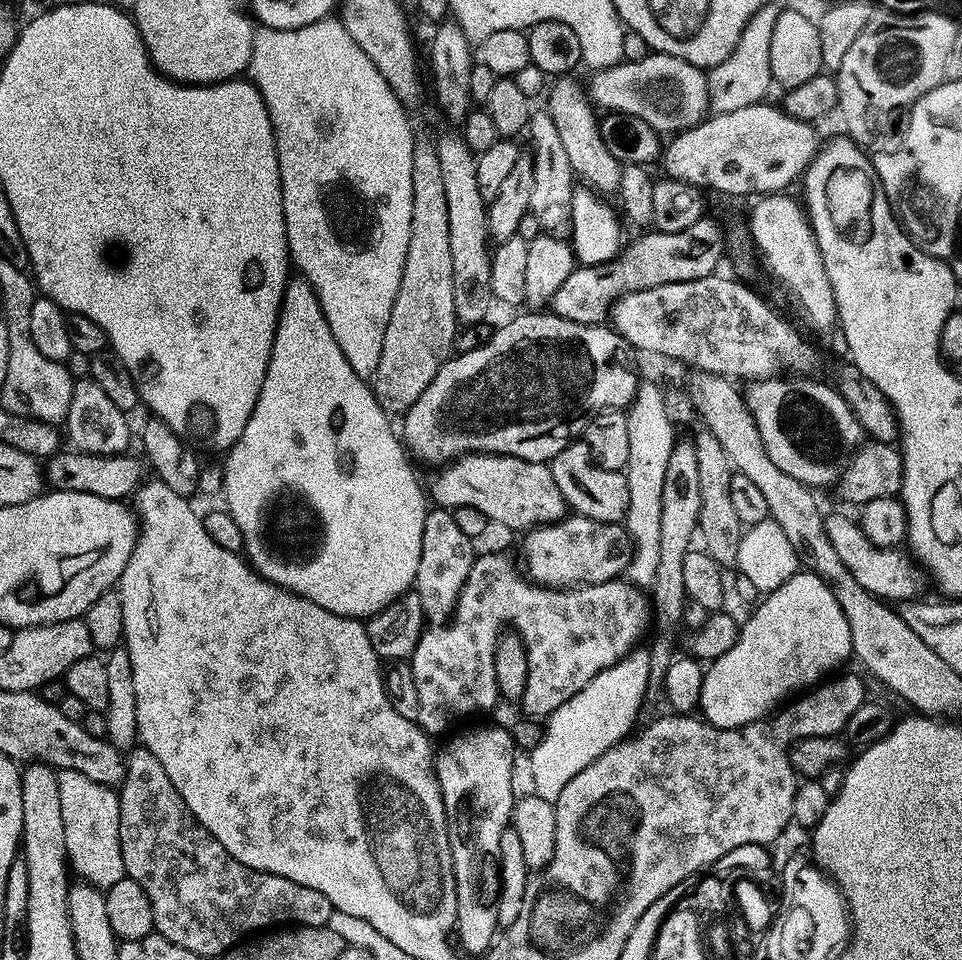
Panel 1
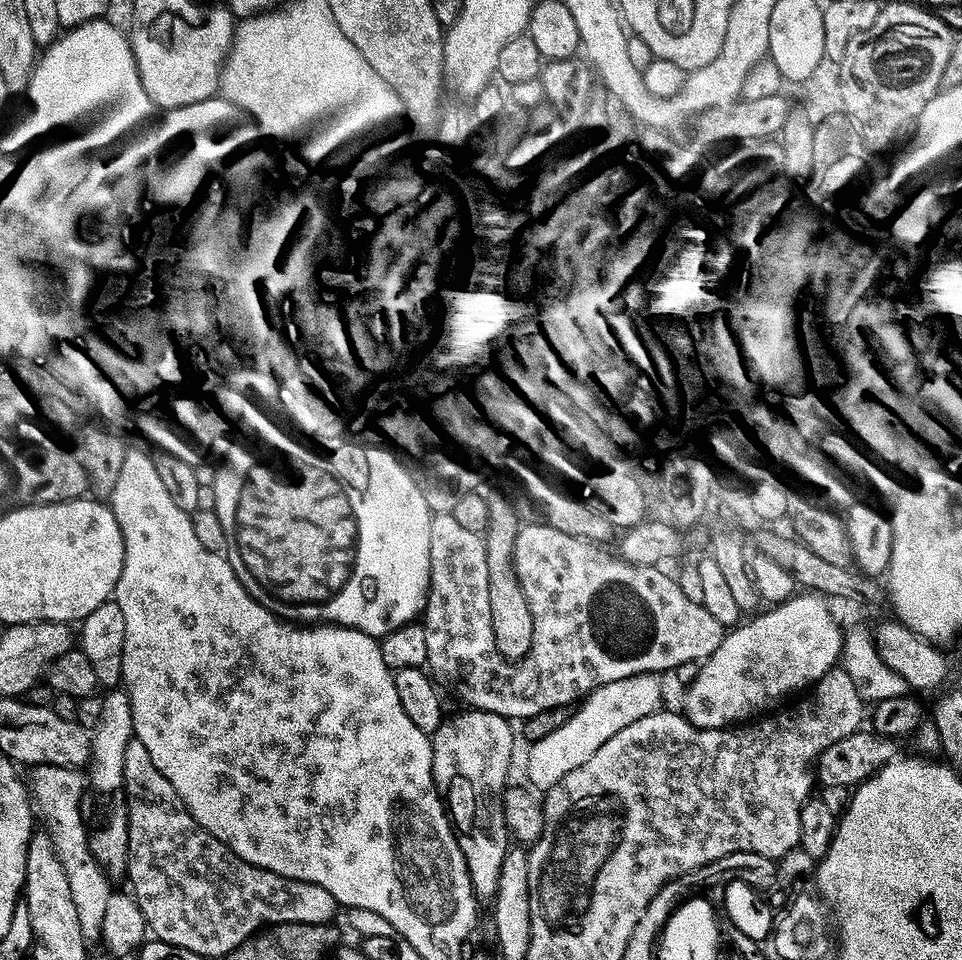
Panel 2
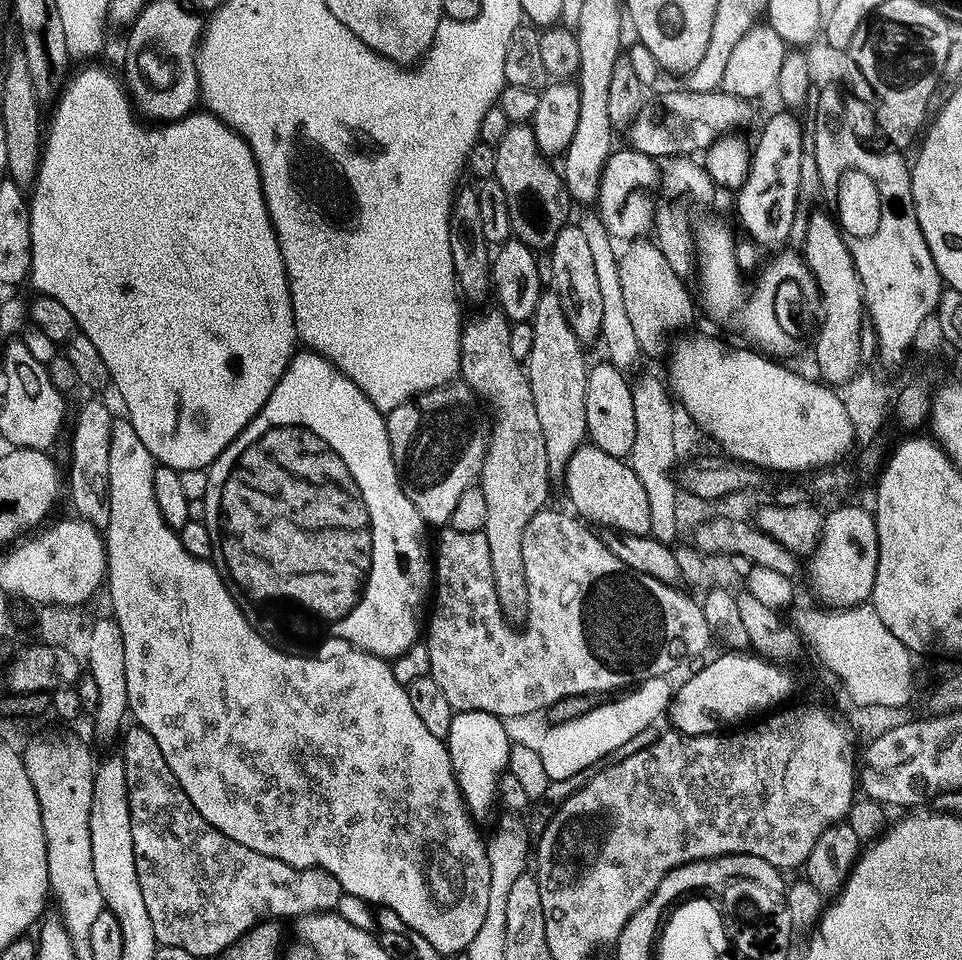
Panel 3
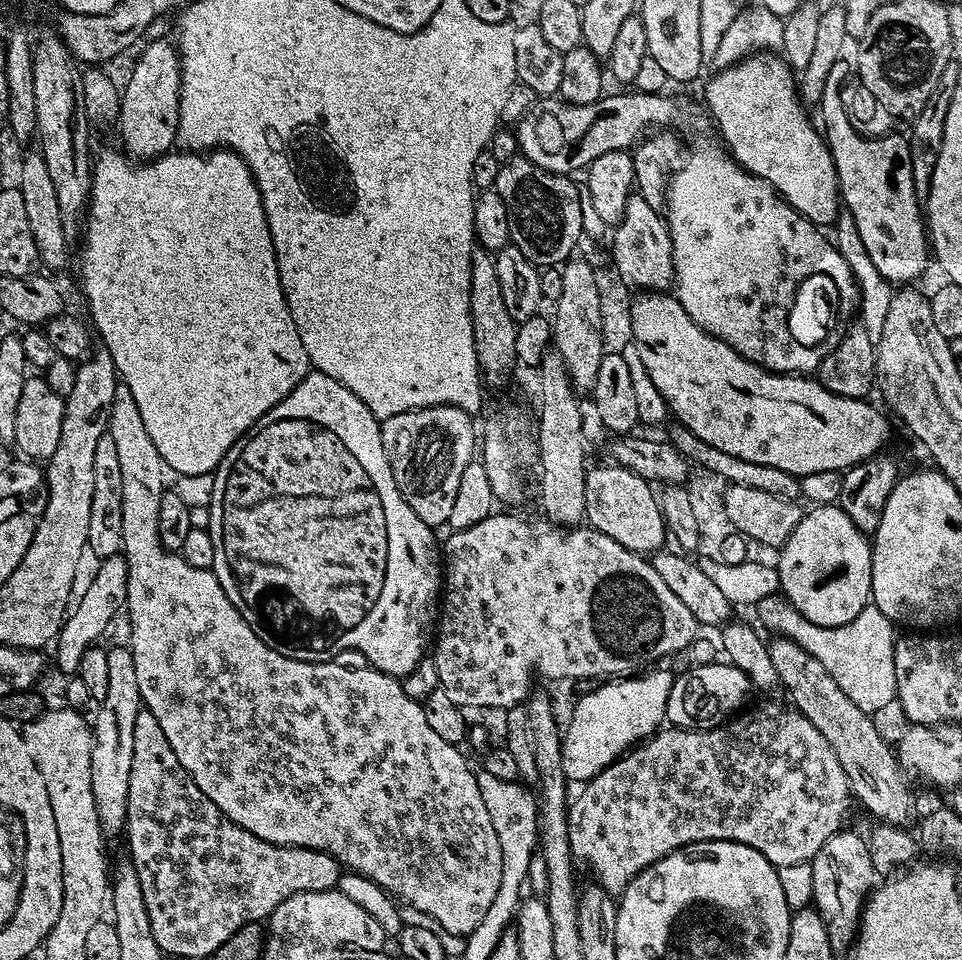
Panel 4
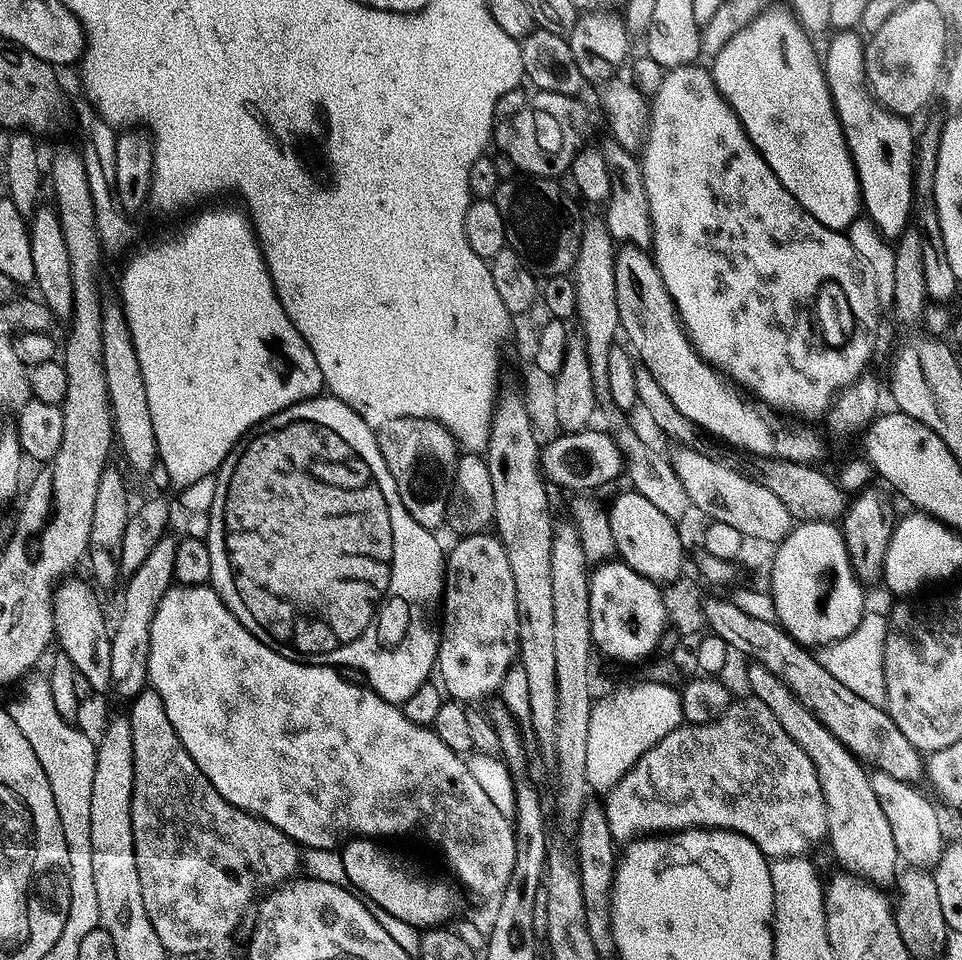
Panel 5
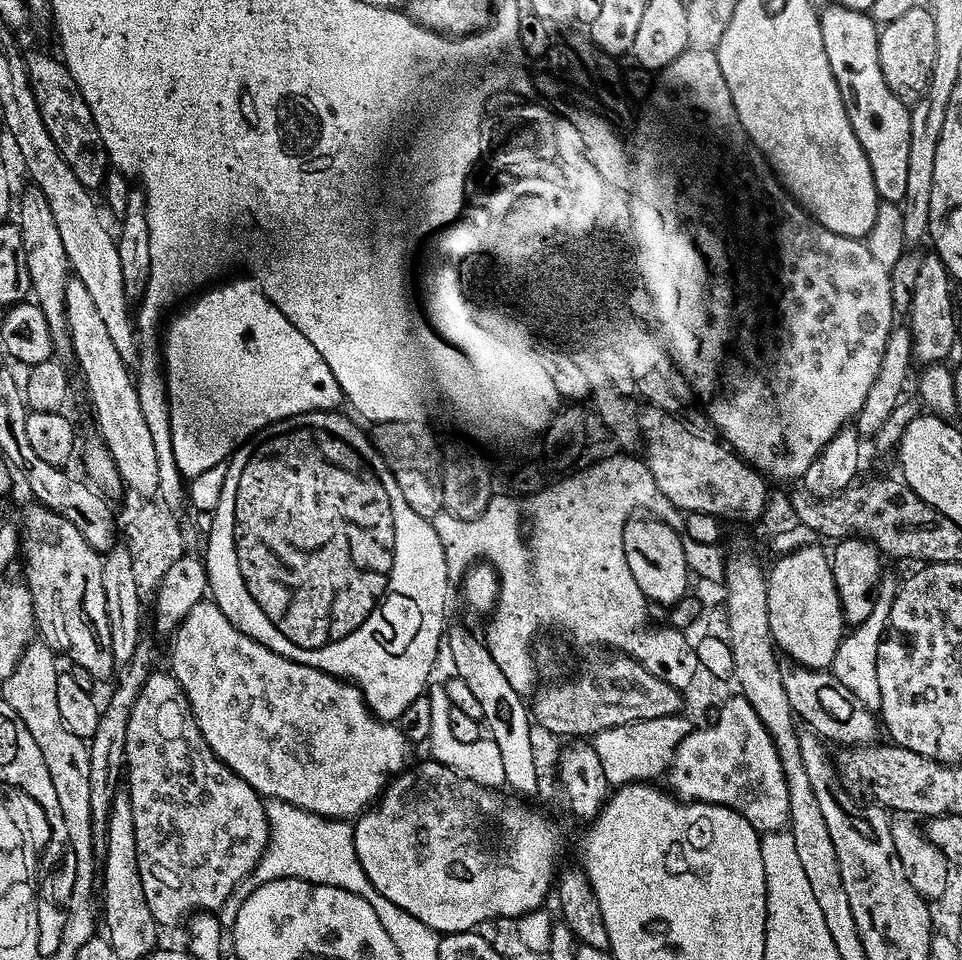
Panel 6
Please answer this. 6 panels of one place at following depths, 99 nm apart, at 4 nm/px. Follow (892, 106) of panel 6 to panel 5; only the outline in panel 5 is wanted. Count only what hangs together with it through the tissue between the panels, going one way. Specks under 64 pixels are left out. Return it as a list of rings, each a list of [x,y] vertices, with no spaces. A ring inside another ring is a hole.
[[[840,30],[835,33],[828,53],[823,53],[822,63],[824,76],[828,79],[828,89],[832,95],[832,105],[844,128],[844,137],[848,140],[848,149],[852,152],[852,160],[860,178],[862,206],[869,220],[878,228],[880,234],[888,240],[899,239],[911,219],[912,209],[912,169],[914,167],[914,128],[907,119],[895,116],[883,104],[874,102],[867,80],[864,79],[864,50],[863,39],[859,40],[852,30]]]

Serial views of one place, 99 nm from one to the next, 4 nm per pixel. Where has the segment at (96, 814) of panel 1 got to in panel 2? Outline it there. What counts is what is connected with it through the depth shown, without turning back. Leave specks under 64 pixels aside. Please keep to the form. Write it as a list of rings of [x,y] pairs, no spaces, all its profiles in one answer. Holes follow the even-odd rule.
[[[37,764],[31,772],[30,792],[38,805],[39,815],[41,812],[48,823],[45,824],[46,831],[52,836],[58,850],[62,870],[66,870],[66,878],[70,878],[70,894],[77,906],[83,905],[84,900],[89,900],[91,904],[89,912],[86,912],[86,926],[91,933],[99,933],[102,914],[106,914],[106,902],[112,897],[114,888],[113,885],[108,885],[110,880],[104,871],[104,865],[94,858],[89,829],[84,829],[84,791],[89,791],[89,777],[79,768],[49,764]]]

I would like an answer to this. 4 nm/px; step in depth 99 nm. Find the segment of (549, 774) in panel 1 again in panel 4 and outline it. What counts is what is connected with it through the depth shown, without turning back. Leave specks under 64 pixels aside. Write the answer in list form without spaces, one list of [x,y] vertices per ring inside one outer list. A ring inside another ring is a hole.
[[[648,670],[639,676],[601,683],[577,702],[572,721],[562,732],[562,762],[564,775],[569,781],[592,780],[633,746],[647,741],[665,723],[674,676],[673,673],[656,671]]]

